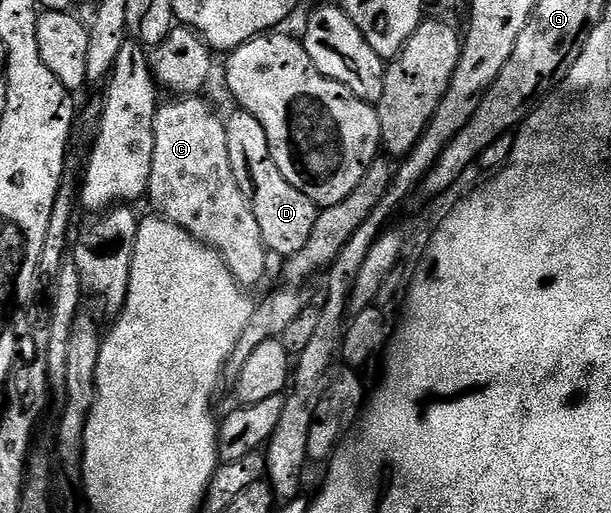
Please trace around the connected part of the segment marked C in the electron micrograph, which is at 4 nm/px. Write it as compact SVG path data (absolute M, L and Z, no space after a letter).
M184 94L179 98L168 98L156 109L154 118L154 158L150 162L150 178L146 200L152 203L155 215L177 224L200 240L206 247L213 248L228 268L236 283L241 286L256 284L268 268L269 253L262 242L262 230L258 230L258 218L250 210L248 200L238 190L234 174L230 170L230 154L226 154L226 130L224 120L210 105L196 94Z

